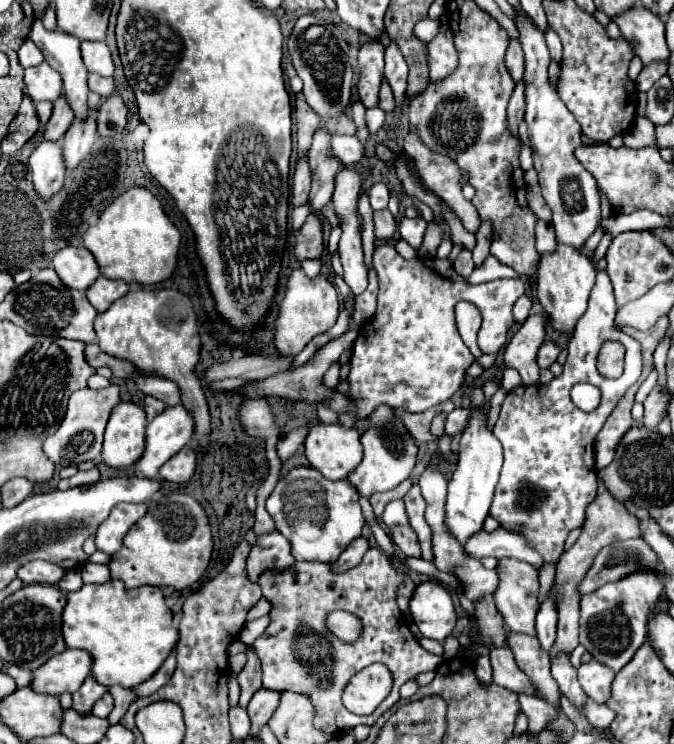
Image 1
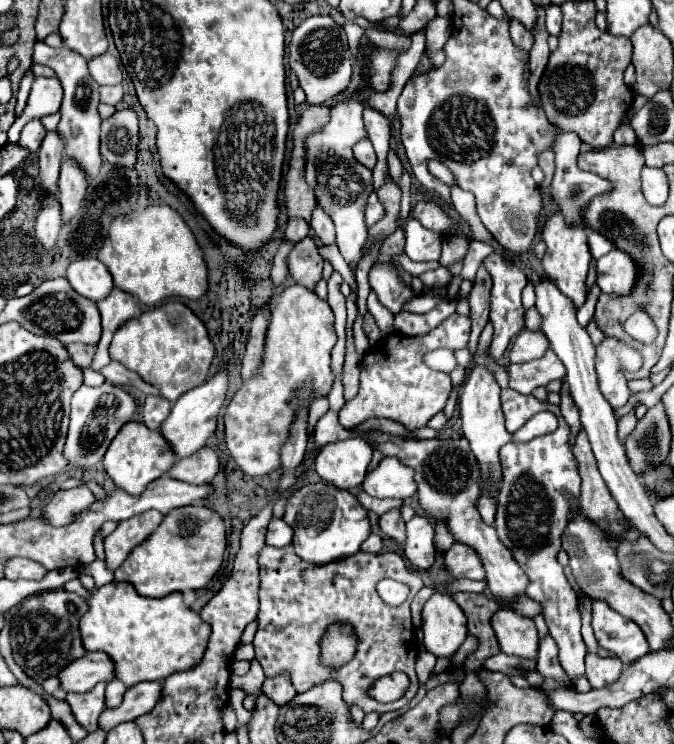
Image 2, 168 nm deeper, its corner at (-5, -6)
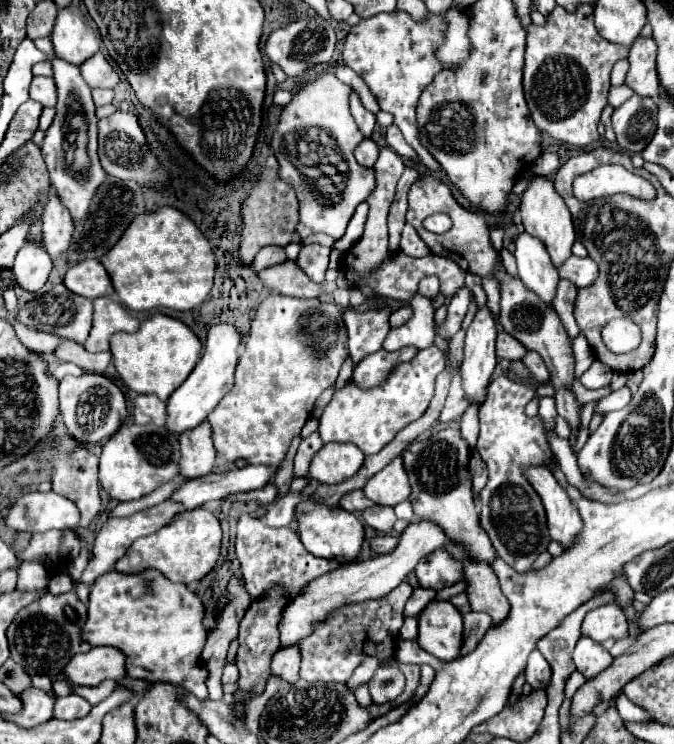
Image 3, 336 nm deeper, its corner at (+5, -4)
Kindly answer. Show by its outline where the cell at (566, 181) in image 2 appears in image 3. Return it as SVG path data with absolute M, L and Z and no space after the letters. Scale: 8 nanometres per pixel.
M601 166L585 176L577 176L573 182L573 194L579 200L593 200L625 192L639 198L651 198L653 186L643 178L631 174L623 166Z

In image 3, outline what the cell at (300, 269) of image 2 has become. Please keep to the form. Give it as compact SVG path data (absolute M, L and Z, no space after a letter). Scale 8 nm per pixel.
M285 260L281 266L269 266L259 272L263 284L279 294L297 296L297 298L321 298L324 302L333 302L335 282L323 281L315 284L299 266L297 260Z

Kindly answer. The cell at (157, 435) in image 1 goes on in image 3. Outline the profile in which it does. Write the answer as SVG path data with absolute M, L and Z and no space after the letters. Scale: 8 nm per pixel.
M217 324L209 330L207 342L205 342L205 352L203 352L201 360L197 362L197 366L193 368L189 378L181 384L181 388L177 388L167 400L165 428L171 434L183 434L207 420L209 412L217 406L217 402L233 386L233 372L235 372L237 358L239 358L237 350L239 350L239 332L233 326Z

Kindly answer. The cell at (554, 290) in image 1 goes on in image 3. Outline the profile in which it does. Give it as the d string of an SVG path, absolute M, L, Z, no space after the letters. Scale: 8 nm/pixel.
M535 176L527 190L523 192L523 200L521 200L521 218L523 218L523 226L527 234L533 234L535 238L539 238L545 244L547 254L551 256L551 262L555 268L561 268L563 262L571 256L571 246L577 240L575 234L575 226L571 220L571 214L563 202L563 198L555 192L553 182L543 178L543 176Z

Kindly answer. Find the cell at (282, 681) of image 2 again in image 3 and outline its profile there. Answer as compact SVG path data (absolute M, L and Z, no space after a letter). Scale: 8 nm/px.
M295 646L277 650L277 654L273 654L273 660L271 660L271 674L283 680L285 684L295 684L299 680L299 662L301 662L301 656Z

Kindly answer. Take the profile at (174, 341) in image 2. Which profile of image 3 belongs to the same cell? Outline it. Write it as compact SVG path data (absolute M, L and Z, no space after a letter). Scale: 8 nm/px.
M153 314L145 318L133 334L113 334L111 338L113 364L121 380L137 394L155 394L163 402L177 390L201 358L201 340L193 330L177 318Z

